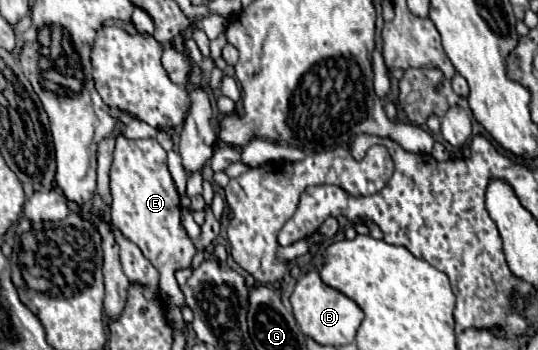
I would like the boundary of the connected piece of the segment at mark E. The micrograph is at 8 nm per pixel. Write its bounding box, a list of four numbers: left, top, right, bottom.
[110,133,196,307]

